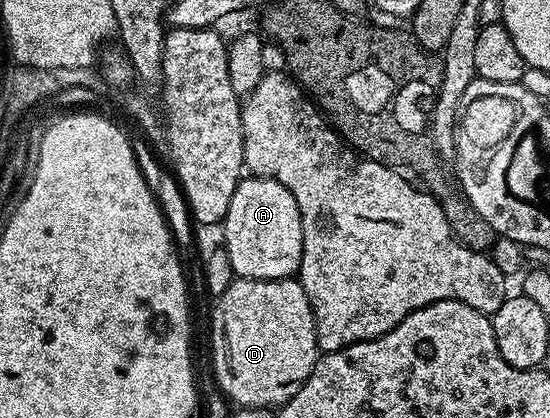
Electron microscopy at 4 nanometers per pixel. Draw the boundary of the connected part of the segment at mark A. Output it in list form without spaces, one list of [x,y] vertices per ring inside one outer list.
[[[259,177],[241,178],[238,189],[234,189],[234,197],[230,197],[230,209],[222,224],[225,243],[223,250],[230,257],[233,272],[241,279],[291,279],[299,272],[304,242],[302,241],[302,221],[298,213],[298,201],[294,201],[294,193],[273,179]]]

